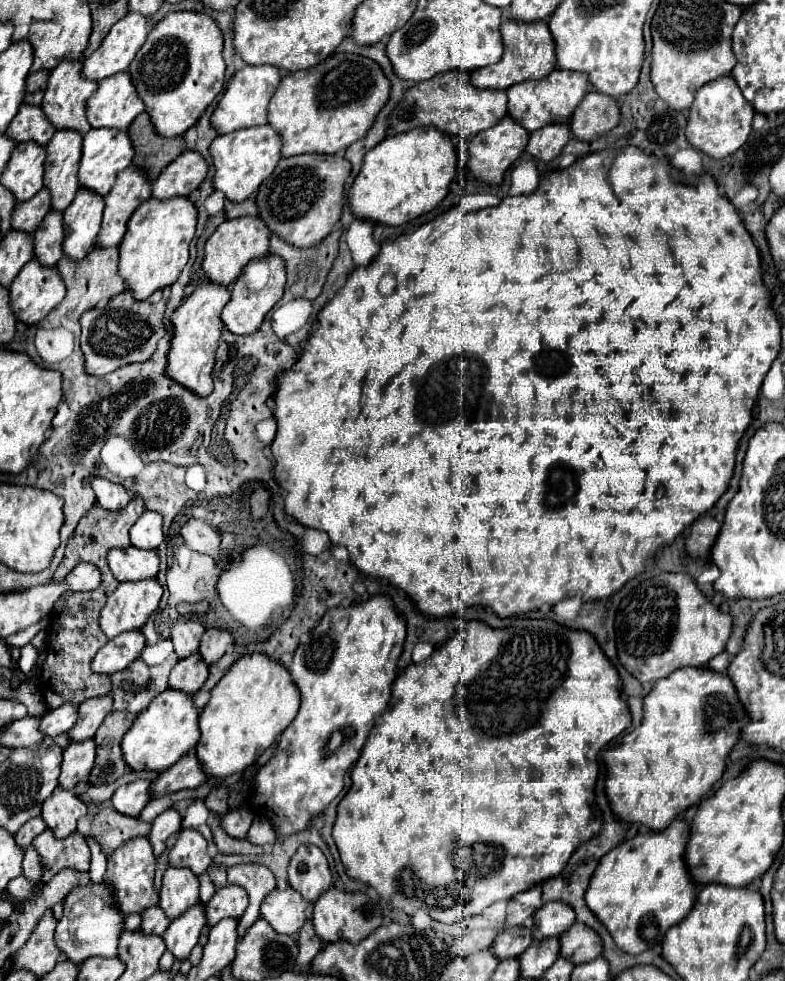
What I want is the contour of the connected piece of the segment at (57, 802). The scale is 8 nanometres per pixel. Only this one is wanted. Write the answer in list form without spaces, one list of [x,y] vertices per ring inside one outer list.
[[[54,791],[42,805],[42,817],[56,837],[66,837],[76,831],[76,821],[88,813],[86,803],[82,803],[72,791]]]

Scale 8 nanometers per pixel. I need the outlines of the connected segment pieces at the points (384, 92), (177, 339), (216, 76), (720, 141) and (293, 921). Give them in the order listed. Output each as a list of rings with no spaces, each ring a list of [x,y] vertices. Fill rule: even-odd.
[[[334,53],[316,67],[284,75],[268,107],[268,123],[284,143],[282,155],[334,155],[364,139],[388,103],[390,87],[376,61],[354,53]]]
[[[206,281],[194,289],[194,293],[178,307],[172,315],[174,339],[168,351],[166,373],[180,385],[192,389],[194,393],[206,397],[212,391],[212,369],[216,363],[216,349],[222,335],[222,307],[230,301],[230,289],[214,281]]]
[[[174,11],[152,27],[128,71],[160,135],[184,135],[192,125],[196,125],[206,107],[222,91],[226,71],[222,47],[224,33],[206,13]]]
[[[730,75],[718,77],[698,89],[696,99],[690,107],[686,137],[694,149],[706,153],[708,157],[724,159],[726,155],[738,151],[750,137],[752,117],[754,117],[754,109],[750,107],[750,103],[746,103],[746,99],[742,99],[742,93],[738,91],[734,79]]]
[[[290,885],[276,887],[270,891],[270,895],[262,903],[262,917],[274,927],[278,933],[296,933],[306,921],[306,909],[310,903],[298,895],[298,891],[292,891]]]

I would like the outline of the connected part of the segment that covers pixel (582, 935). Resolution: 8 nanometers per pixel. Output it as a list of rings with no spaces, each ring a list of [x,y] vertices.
[[[574,923],[568,931],[560,935],[560,951],[562,957],[572,963],[586,963],[596,959],[602,953],[602,939],[590,931],[590,927],[582,927],[582,923]]]

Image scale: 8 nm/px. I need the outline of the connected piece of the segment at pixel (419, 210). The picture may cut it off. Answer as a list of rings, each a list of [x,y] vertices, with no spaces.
[[[416,127],[412,131],[406,131],[406,135],[390,135],[366,153],[362,171],[352,183],[352,189],[348,195],[350,209],[356,217],[382,223],[382,225],[408,223],[424,213],[430,213],[434,207],[440,205],[440,201],[448,195],[450,183],[456,177],[458,165],[460,165],[460,157],[452,137],[442,135],[442,131],[434,131],[434,127]]]

